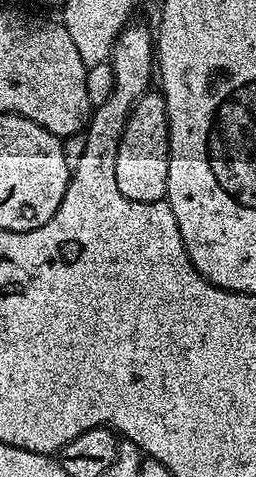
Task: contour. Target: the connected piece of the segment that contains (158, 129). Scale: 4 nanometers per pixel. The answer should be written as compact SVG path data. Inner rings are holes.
M158 92L143 94L140 101L134 103L128 116L128 124L124 128L124 136L120 140L120 148L116 156L116 188L128 200L137 202L161 202L165 199L168 188L168 160L170 159L170 133L168 132L168 112L166 100Z

